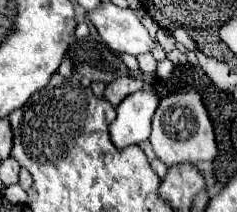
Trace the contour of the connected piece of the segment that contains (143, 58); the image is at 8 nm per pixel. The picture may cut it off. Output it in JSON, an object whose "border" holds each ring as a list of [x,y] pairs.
{"border":[[[150,53],[139,55],[136,58],[143,73],[152,73],[156,70],[157,63]]]}

